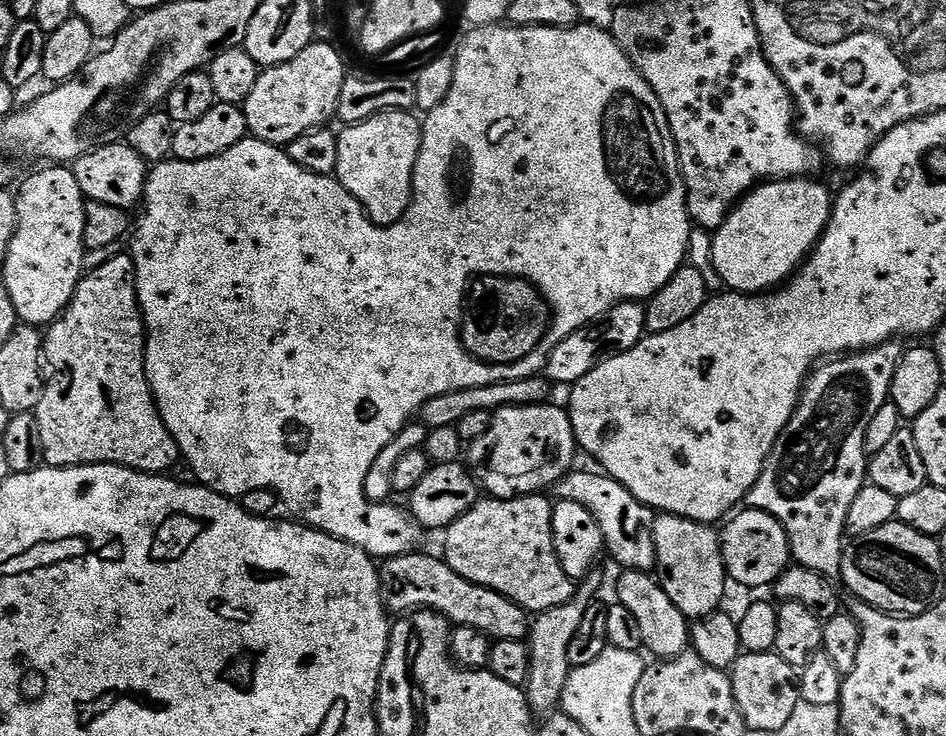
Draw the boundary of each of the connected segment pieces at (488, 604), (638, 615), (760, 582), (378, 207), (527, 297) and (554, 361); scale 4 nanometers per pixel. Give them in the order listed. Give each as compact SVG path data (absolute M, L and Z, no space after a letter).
M417 550L406 556L393 556L391 560L383 561L380 568L380 593L384 595L384 607L389 613L411 614L417 610L431 610L439 612L453 625L482 630L482 634L493 641L528 639L528 633L532 631L532 620L530 613L522 606L510 602L510 598L486 586L478 586L462 578L462 574L454 574L454 570L450 570L448 563L439 555L424 554Z
M624 570L616 580L615 599L638 621L638 627L642 629L644 648L653 652L653 657L661 660L671 660L673 656L680 656L690 644L690 621L687 616L670 602L670 594L662 590L659 579L655 575Z
M745 507L737 511L724 526L725 528L720 532L720 545L722 562L729 581L733 585L741 584L744 588L764 588L767 584L775 585L780 575L790 567L792 560L788 535L780 525L780 521L762 510Z
M379 112L378 115L372 116L369 120L363 120L361 124L349 124L338 135L338 166L336 167L335 177L340 181L343 188L363 206L373 224L379 224L381 228L388 228L392 224L396 224L407 213L408 208L412 205L412 175L414 174L414 166L418 162L418 154L420 153L420 137L422 135L422 124L419 119L415 120L412 112Z
M483 276L471 285L461 340L464 349L486 364L513 364L528 357L544 340L551 325L547 300L520 277Z
M625 302L616 304L605 316L585 328L580 328L570 338L558 342L548 359L546 376L553 385L565 384L571 386L577 384L590 370L594 370L609 356L617 356L626 350L630 350L638 341L646 335L646 308L640 302Z

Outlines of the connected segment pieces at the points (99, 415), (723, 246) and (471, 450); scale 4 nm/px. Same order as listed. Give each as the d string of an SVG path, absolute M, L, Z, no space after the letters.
M123 254L110 258L97 269L89 271L81 279L72 295L72 301L68 307L61 312L58 319L53 320L44 336L44 358L49 369L52 368L56 373L47 377L44 385L44 393L38 402L35 413L38 418L38 427L42 433L42 450L44 451L44 463L49 468L73 468L79 464L120 464L123 468L134 468L138 472L150 472L153 474L171 473L171 468L181 463L180 447L178 442L166 430L162 422L160 412L156 408L156 397L152 395L152 387L148 385L148 375L144 365L144 349L146 347L146 329L144 326L144 316L140 312L140 303L136 297L136 267L131 255Z
M797 178L795 180L769 180L765 183L757 184L756 187L728 213L728 217L722 222L722 226L715 229L714 235L712 236L714 268L718 274L721 275L725 289L745 294L759 294L761 292L775 290L779 288L785 280L792 279L792 276L799 269L800 265L812 255L813 248L816 247L816 243L818 243L821 236L824 235L824 227L828 225L828 220L832 216L832 206L834 203L833 193L831 191L828 193L818 181L819 179L816 178Z
M552 402L517 408L499 408L492 418L490 430L482 438L471 441L466 448L466 467L482 485L489 497L512 500L516 496L530 496L551 489L573 471L578 453L576 435L572 429L572 418L563 407L555 408Z

